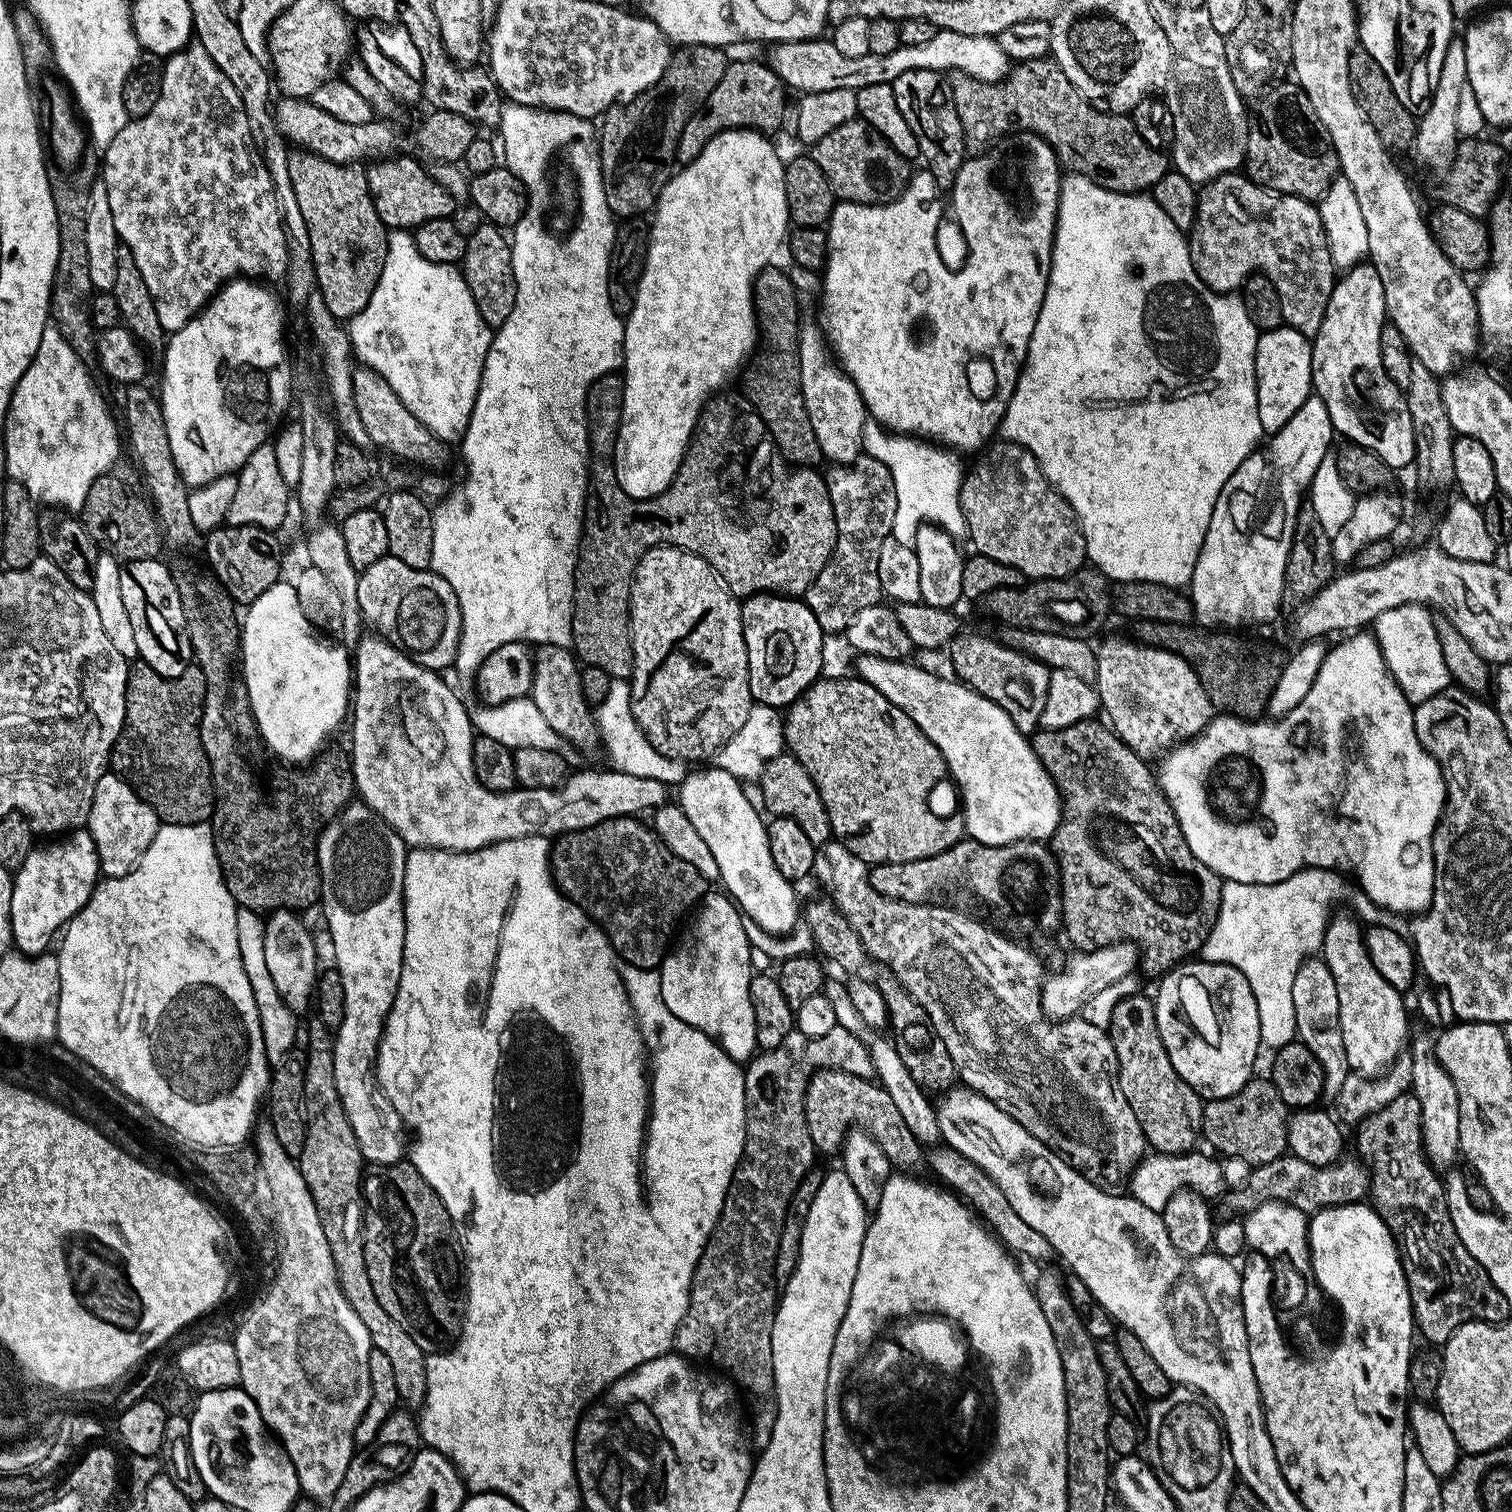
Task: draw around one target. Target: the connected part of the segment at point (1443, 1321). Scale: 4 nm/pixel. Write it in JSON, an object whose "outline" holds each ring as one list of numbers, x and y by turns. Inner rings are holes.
{"outline":[[1411,1091,1389,1098,1382,1110,1364,1117,1355,1131,1356,1148,1361,1152,1359,1155,1364,1158,1372,1156,1370,1204,1396,1239,1400,1263,1404,1265,1404,1277,1412,1299,1415,1327,1419,1335,1421,1332,1432,1343,1429,1345,1443,1346,1454,1330,1458,1330,1458,1326,1492,1316,1492,1308,1486,1308,1486,1290,1492,1279,1482,1276,1484,1267,1477,1262,1474,1254,1464,1256,1466,1246,1462,1246,1462,1238,1458,1238,1458,1230,1454,1230,1454,1222,1448,1213,1448,1199,1444,1197,1445,1181,1436,1177,1439,1176,1437,1169,1428,1163,1424,1155,1422,1110,1418,1106,1418,1098]]}

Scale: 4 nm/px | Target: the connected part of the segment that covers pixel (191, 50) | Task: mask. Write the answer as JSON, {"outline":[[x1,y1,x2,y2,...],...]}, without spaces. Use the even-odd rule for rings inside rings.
{"outline":[[199,42,189,43,188,47,163,61,160,97,158,102,154,102,154,110,150,110,150,114,145,116,129,119,125,128,115,135,107,148,103,149,102,156,104,156,102,182,106,186,106,198,110,198,110,211,114,213,114,230,118,230,121,245,129,248,134,254,134,262,138,262,138,270,142,270,146,286,150,286,150,298,154,298,154,310,158,310,158,322,162,322,165,333,171,334,182,330,182,326,193,320,213,295,230,280,259,278,264,282,272,282,268,280,283,281,287,277,288,239,280,219,278,198,264,160,260,157,260,150,256,147,256,141,252,139,250,122,246,118,242,98,238,90,234,90,234,82,230,82,230,78,226,78,226,74,218,70,214,58,206,54,206,50]]}

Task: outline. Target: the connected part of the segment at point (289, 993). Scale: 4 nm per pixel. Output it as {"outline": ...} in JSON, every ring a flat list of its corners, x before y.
{"outline":[[292,910,273,912,263,921,264,941,262,950,266,950,266,966,270,970,270,979,278,986,282,1002,294,1014,309,1011,314,1000,318,967,316,968,316,944,308,933,308,928]]}

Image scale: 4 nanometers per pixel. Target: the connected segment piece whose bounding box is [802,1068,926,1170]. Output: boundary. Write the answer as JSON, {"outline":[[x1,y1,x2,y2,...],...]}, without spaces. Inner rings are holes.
{"outline":[[821,1068,809,1076,812,1077,809,1080,807,1077,802,1088,802,1103,806,1130,810,1130,817,1153,839,1153,845,1136,855,1126,859,1131,870,1134,870,1138,882,1146,882,1154,886,1154,893,1169,916,1170,919,1164,925,1163,926,1152,920,1140,912,1133,910,1126,906,1126,898,1106,894,1106,890,1094,886,1094,879,1083,863,1076,840,1072,837,1068]]}

